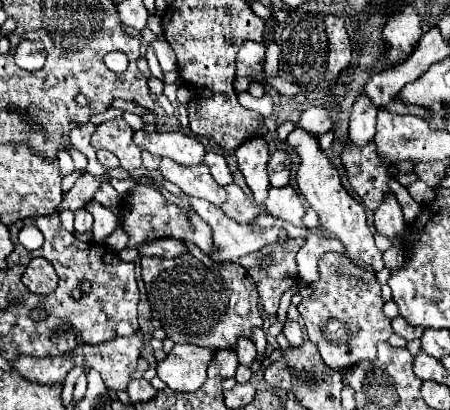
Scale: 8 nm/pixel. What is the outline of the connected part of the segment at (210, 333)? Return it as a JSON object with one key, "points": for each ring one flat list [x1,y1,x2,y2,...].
{"points":[[189,253,175,259,141,257,141,277,153,317,161,321,163,331,173,343,193,343,213,351,235,349,239,337,251,339,253,329,263,325,255,281,239,263,207,267]]}

